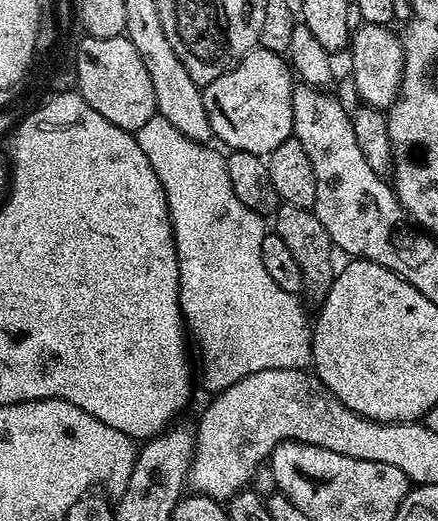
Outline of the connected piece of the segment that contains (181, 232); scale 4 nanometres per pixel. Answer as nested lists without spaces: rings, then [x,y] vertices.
[[[158,113],[149,117],[149,121],[145,121],[145,125],[141,125],[141,129],[137,129],[133,134],[137,145],[141,145],[141,153],[145,153],[145,157],[149,157],[149,165],[153,165],[153,173],[157,173],[157,181],[161,181],[161,189],[165,189],[165,197],[171,214],[171,228],[175,238],[175,252],[179,262],[179,313],[185,320],[186,330],[189,332],[194,346],[195,343],[199,346],[197,371],[203,374],[204,385],[211,390],[211,393],[218,393],[229,389],[229,385],[241,381],[241,377],[249,377],[249,373],[261,373],[261,369],[304,370],[311,363],[312,320],[309,315],[307,319],[306,309],[299,304],[300,296],[285,293],[285,289],[281,289],[281,285],[275,284],[273,277],[269,277],[269,272],[261,261],[261,241],[265,234],[264,216],[253,213],[253,209],[245,209],[245,205],[241,205],[241,200],[237,198],[237,193],[233,193],[224,152],[222,150],[214,151],[207,143],[198,143],[185,137],[185,133],[181,133],[181,129],[175,128],[170,121],[165,121],[165,117],[161,117]]]

